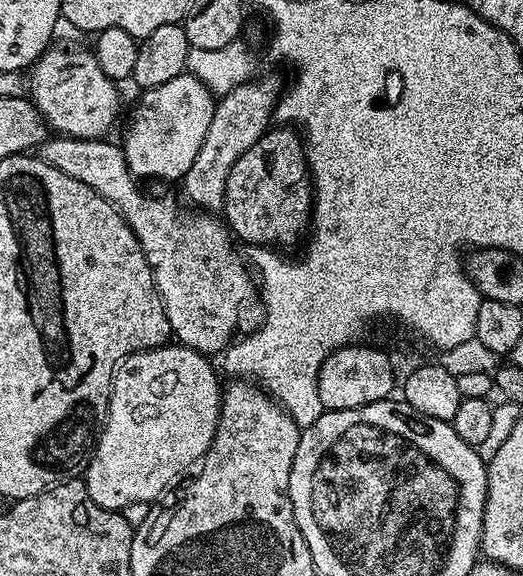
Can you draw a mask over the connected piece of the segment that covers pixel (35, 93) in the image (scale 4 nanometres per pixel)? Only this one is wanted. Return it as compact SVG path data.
M51 48L38 58L29 74L28 97L51 131L68 138L106 138L109 135L122 102L118 95L120 86L104 74L89 49Z

